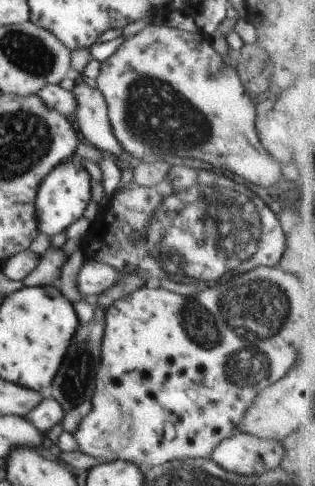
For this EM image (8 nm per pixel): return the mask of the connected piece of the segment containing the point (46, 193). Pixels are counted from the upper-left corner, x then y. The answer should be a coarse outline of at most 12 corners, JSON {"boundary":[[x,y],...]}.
{"boundary":[[67,160],[43,178],[35,205],[38,230],[85,235],[83,211],[92,178]]}

